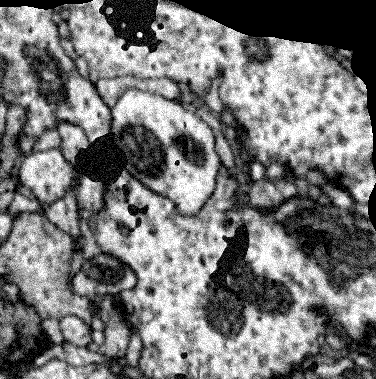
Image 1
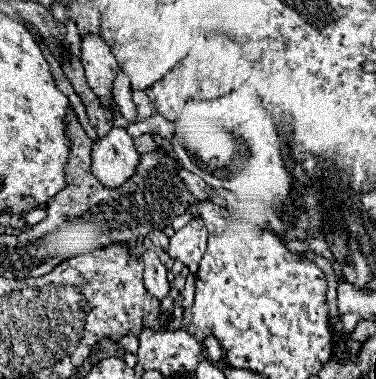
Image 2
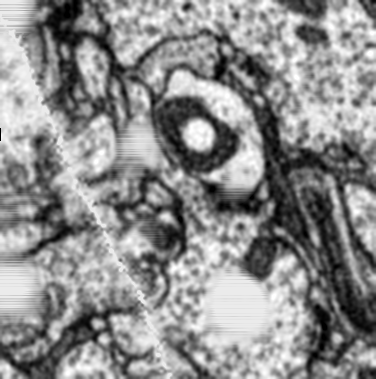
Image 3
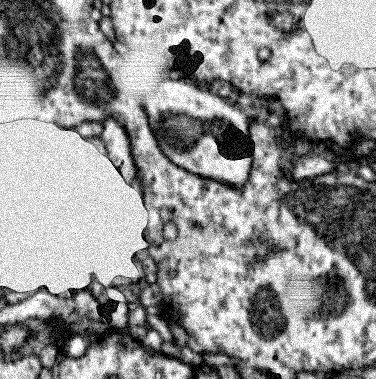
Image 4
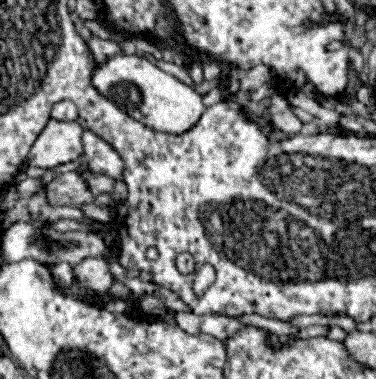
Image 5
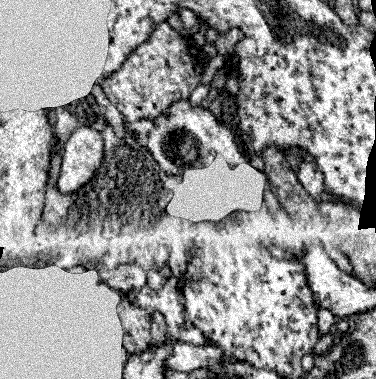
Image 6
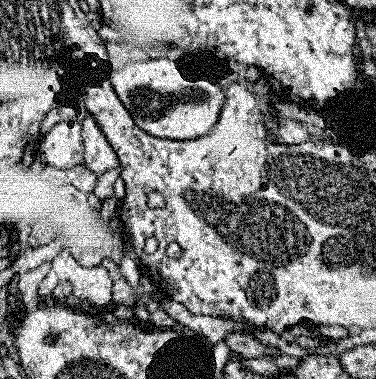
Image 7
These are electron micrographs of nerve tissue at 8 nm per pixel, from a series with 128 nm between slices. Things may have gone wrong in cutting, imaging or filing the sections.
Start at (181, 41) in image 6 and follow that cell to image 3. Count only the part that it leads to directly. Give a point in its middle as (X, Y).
(201, 55)

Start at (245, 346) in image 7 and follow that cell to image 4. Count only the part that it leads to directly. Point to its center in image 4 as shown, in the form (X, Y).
(227, 374)

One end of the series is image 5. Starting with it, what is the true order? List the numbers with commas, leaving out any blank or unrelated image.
5, 7, 4, 1, 3, 2, 6

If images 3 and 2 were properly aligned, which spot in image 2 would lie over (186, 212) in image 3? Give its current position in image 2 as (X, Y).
(202, 217)

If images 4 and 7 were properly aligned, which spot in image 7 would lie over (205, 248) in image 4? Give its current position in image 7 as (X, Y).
(193, 216)

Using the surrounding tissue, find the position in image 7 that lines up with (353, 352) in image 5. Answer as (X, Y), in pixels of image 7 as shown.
(355, 359)

